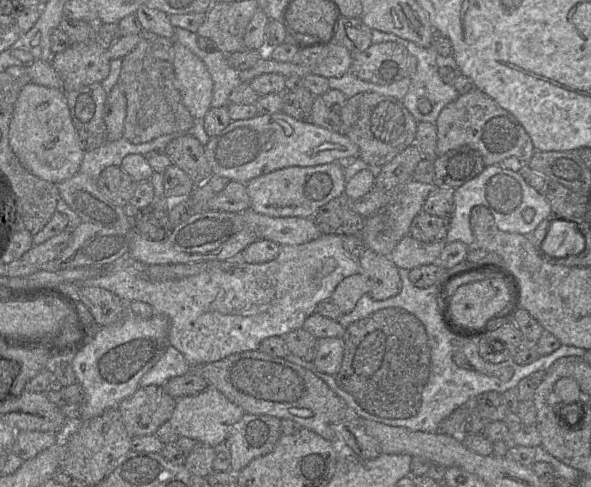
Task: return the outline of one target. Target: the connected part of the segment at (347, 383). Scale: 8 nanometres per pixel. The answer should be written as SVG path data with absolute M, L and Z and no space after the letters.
M396 307L380 309L346 326L342 342L342 362L334 378L359 407L387 419L407 419L418 413L431 358L425 328L414 315Z

